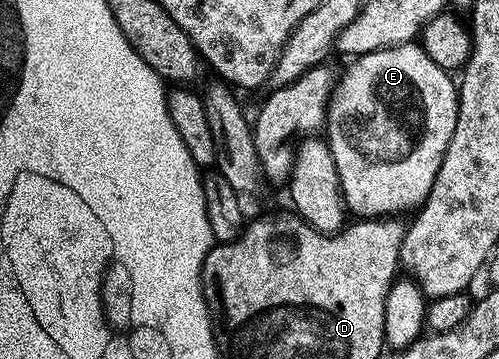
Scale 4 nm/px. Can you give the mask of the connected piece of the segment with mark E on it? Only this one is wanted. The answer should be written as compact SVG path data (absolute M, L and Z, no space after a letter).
M405 44L402 46L387 46L374 52L366 52L353 57L352 62L344 70L344 75L339 75L338 81L332 88L332 99L328 102L328 116L326 119L326 141L330 152L334 156L334 164L338 168L340 191L344 193L344 205L364 220L376 220L381 216L400 216L403 210L415 211L423 206L428 198L430 188L438 176L438 168L444 159L446 148L452 139L456 127L456 107L458 105L458 86L453 75L443 70L430 56L426 56L424 47L419 44Z

